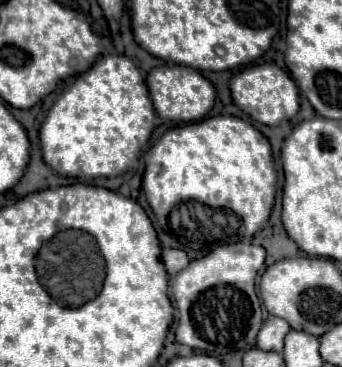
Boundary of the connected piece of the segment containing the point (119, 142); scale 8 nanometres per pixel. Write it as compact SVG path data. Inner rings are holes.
M101 56L85 74L76 77L47 112L39 130L43 160L61 176L119 176L149 142L153 124L155 108L135 64L127 56Z

